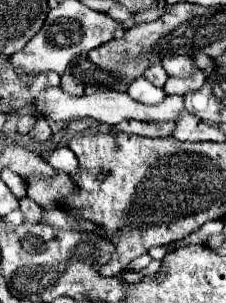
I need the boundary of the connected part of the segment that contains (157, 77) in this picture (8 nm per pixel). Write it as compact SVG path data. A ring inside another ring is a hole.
M155 64L155 66L151 66L149 70L145 70L143 72L143 76L153 84L153 86L157 86L157 88L163 88L163 84L165 84L165 80L169 78L167 76L167 72L163 70L163 66L161 64Z

